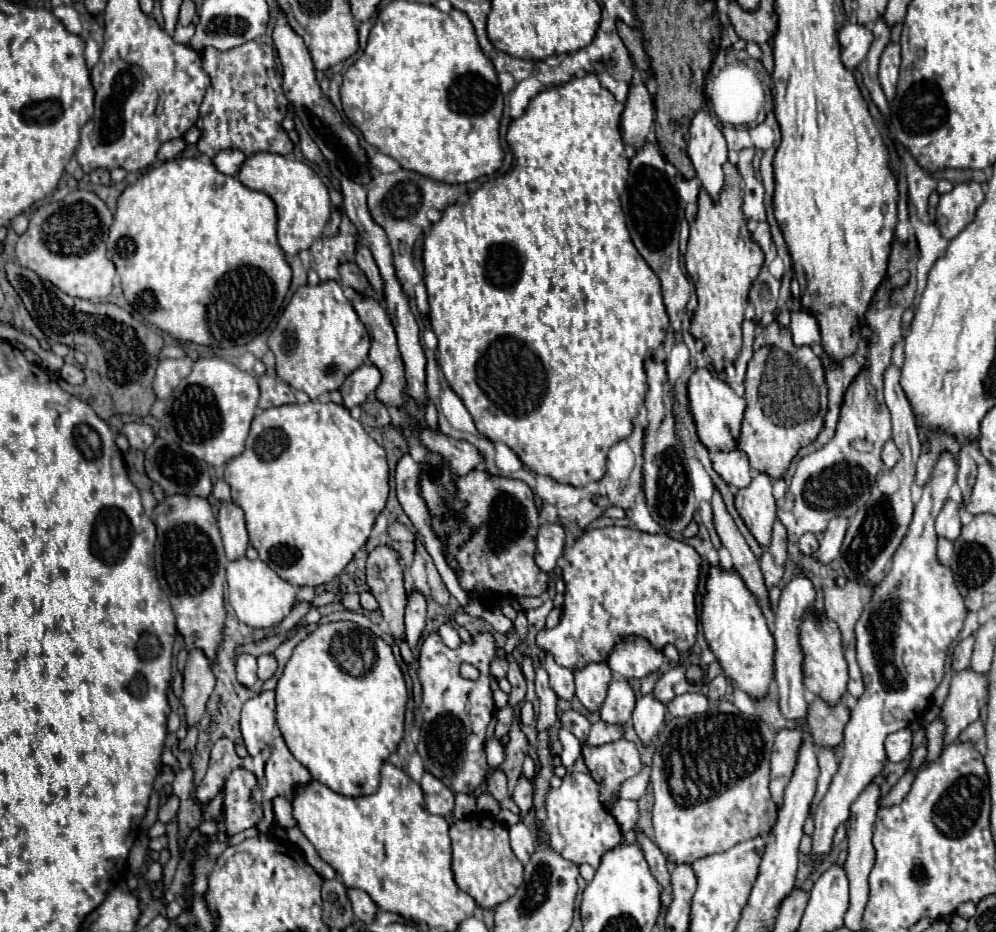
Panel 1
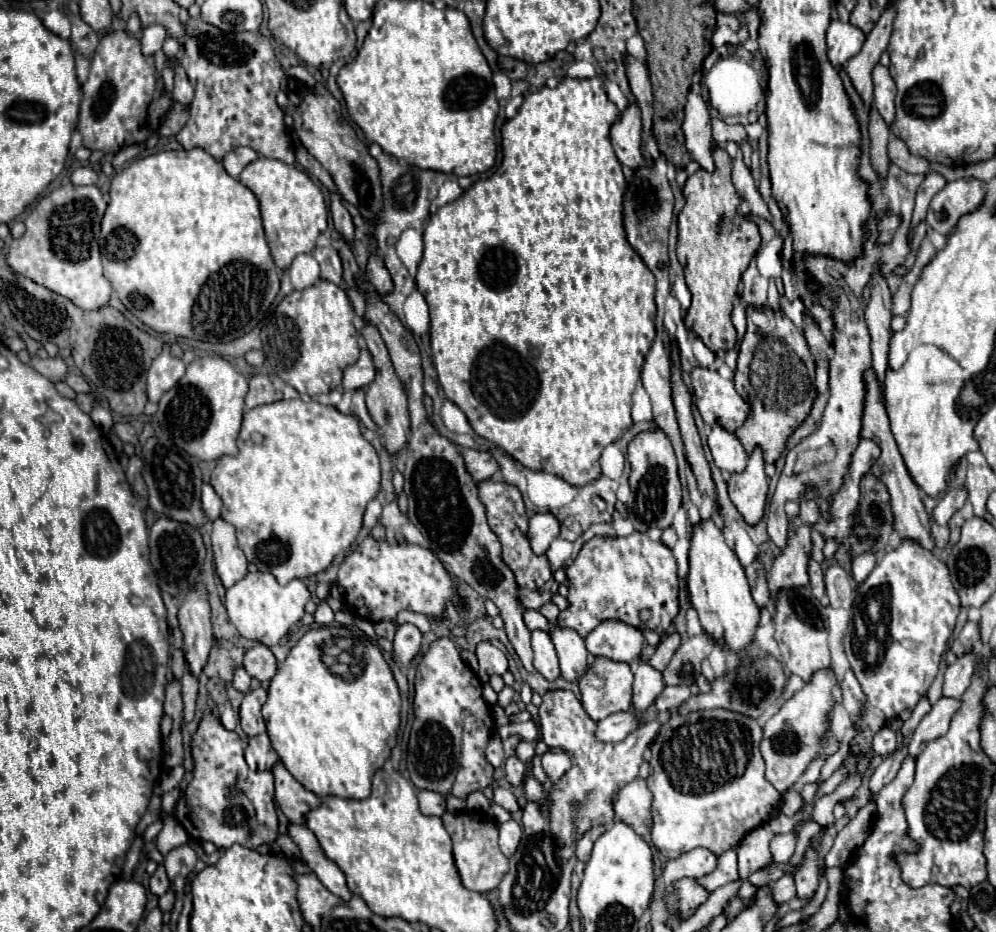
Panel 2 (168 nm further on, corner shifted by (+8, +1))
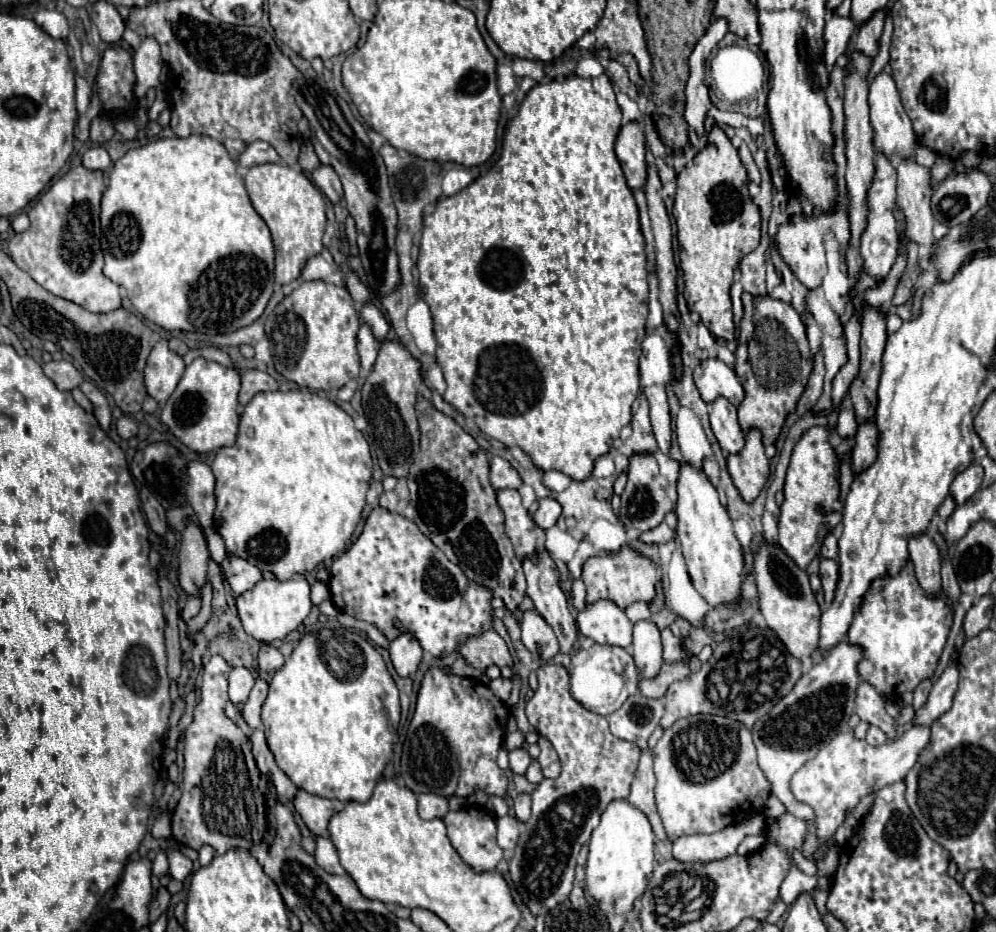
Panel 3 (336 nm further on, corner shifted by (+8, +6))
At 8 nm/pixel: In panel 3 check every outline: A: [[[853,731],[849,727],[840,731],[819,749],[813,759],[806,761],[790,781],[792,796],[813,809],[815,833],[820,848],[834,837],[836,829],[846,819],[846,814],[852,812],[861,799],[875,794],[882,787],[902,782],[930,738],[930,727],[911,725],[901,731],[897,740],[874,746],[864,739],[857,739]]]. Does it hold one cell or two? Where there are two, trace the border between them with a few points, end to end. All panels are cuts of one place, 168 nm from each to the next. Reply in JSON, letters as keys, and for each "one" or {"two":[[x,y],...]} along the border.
{"A":"one"}

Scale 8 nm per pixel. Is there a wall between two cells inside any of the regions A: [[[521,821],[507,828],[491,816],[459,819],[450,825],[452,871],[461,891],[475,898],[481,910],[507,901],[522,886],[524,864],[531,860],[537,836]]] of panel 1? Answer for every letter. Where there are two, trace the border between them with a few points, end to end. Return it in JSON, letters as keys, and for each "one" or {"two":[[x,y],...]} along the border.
{"A":{"two":[[508,828],[509,846],[512,853],[523,864]]}}

